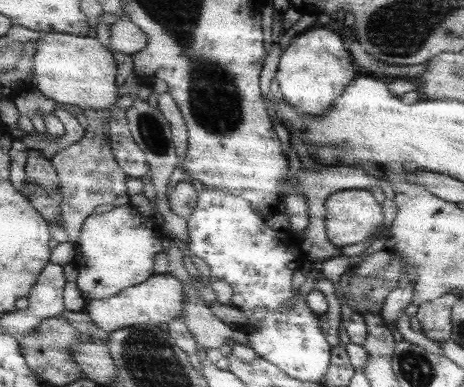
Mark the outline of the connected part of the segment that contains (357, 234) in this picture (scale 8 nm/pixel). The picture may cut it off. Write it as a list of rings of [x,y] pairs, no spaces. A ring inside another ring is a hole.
[[[353,189],[353,191],[341,191],[333,197],[329,197],[327,203],[327,225],[329,225],[329,241],[337,247],[357,245],[365,239],[371,239],[375,235],[381,235],[385,229],[385,207],[377,201],[377,195],[373,191],[365,189]]]

